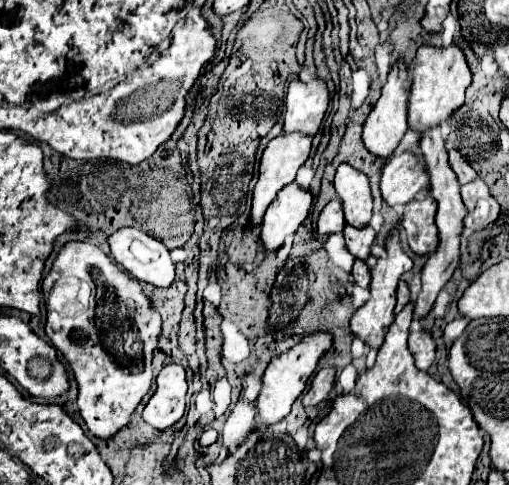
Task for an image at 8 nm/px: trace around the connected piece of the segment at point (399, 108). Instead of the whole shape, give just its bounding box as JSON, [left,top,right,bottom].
[362,59,410,159]

